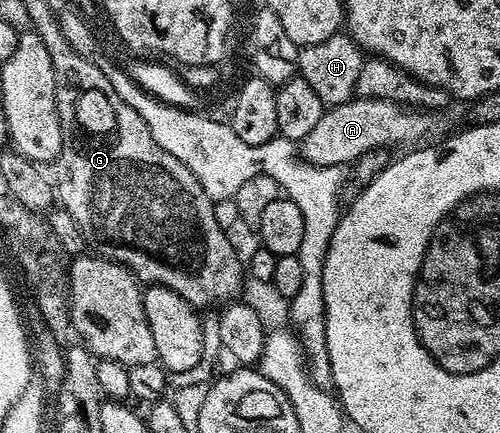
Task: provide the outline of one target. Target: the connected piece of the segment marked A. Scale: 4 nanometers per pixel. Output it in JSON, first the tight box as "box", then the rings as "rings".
{"box":[300,98,457,166],"rings":[[[355,98],[323,111],[320,122],[316,122],[316,130],[300,141],[300,155],[316,166],[350,166],[377,148],[389,149],[390,144],[414,146],[425,141],[422,140],[425,136],[441,137],[455,127],[457,120],[454,110],[427,110],[376,98]]]}

